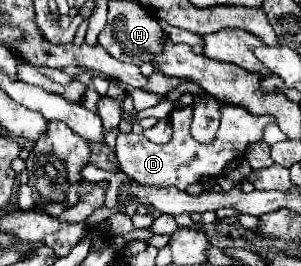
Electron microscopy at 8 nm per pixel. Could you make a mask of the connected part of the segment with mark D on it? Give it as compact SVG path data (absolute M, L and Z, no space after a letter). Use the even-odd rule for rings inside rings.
M176 106L170 114L174 136L168 144L154 144L148 142L143 134L134 132L120 133L116 138L116 150L118 150L118 164L120 170L126 172L130 178L134 178L142 186L152 188L178 188L186 190L190 184L200 182L204 176L220 176L228 164L242 160L246 154L246 148L258 140L262 140L262 128L268 122L274 122L274 118L266 116L254 116L248 110L234 108L234 106L222 106L220 108L220 130L216 134L216 140L212 144L200 144L194 140L186 140L186 132L190 130L194 106Z

